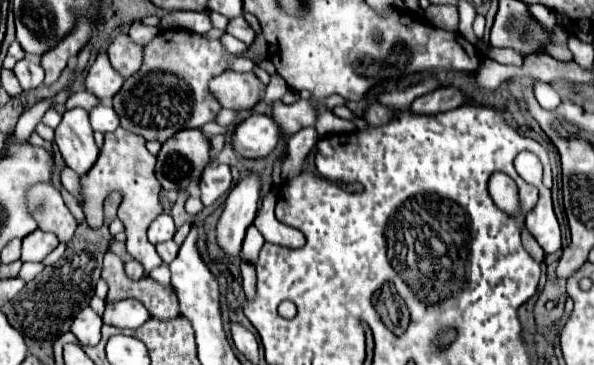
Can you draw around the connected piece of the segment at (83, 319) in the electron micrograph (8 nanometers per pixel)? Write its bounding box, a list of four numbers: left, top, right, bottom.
[71,307,101,345]

